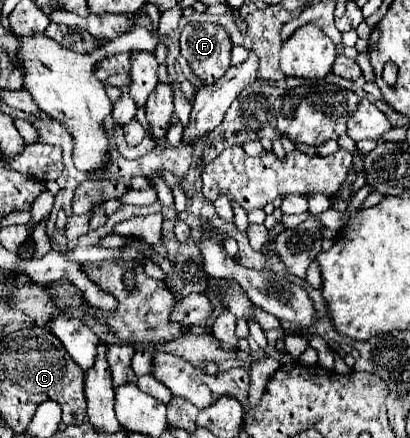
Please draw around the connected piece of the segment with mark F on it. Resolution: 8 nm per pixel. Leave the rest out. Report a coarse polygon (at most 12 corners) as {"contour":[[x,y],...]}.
{"contour":[[189,22],[181,56],[205,84],[227,72],[231,36]]}

